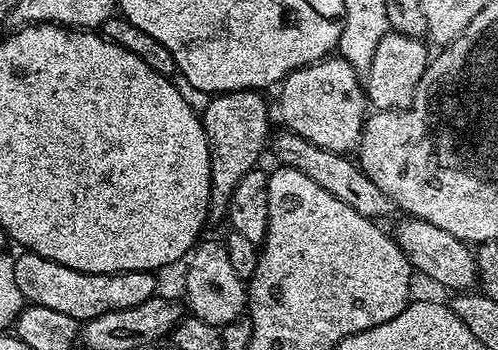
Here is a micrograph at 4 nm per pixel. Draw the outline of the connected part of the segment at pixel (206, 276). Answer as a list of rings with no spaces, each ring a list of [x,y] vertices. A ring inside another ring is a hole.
[[[198,241],[188,255],[185,266],[185,298],[190,315],[203,324],[211,324],[218,328],[231,324],[231,320],[242,317],[247,310],[247,282],[240,278],[227,256],[224,241]],[[189,301],[189,306],[188,302]]]

